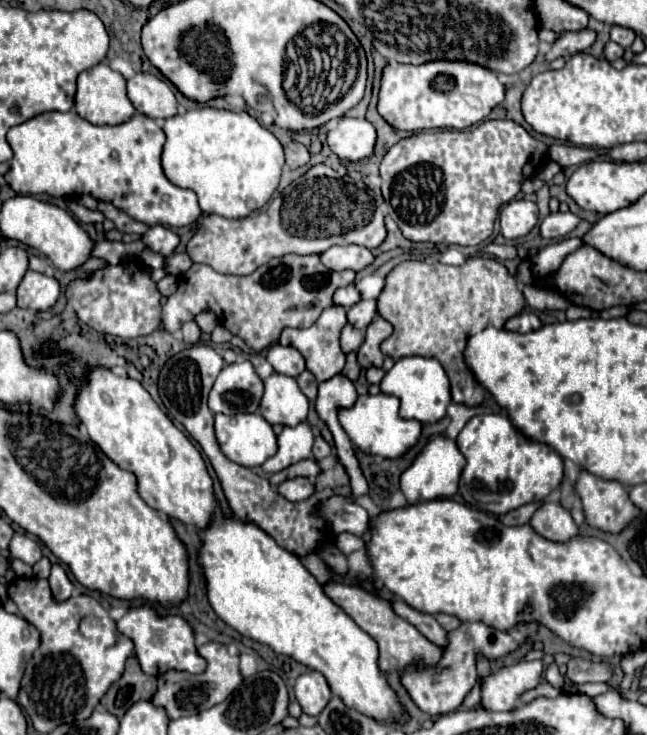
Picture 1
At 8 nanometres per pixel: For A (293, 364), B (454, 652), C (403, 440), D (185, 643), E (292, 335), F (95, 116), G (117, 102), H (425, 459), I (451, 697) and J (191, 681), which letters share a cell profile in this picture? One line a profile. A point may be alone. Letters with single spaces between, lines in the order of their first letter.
A
B I
C
D
E
F G
H
J

